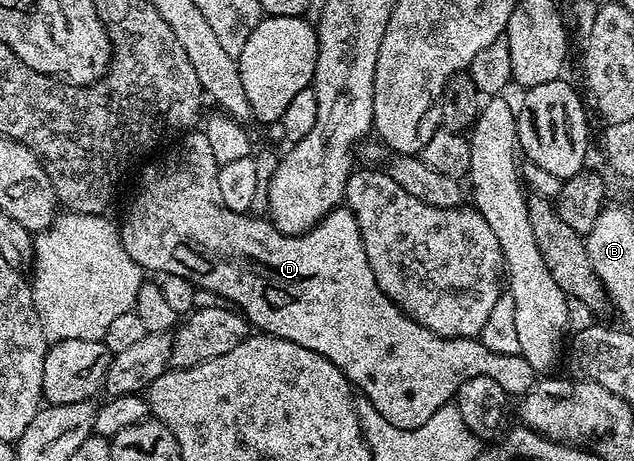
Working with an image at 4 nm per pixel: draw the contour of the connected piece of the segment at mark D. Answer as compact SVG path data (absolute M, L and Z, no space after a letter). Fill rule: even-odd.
M189 130L181 138L182 140L177 144L177 149L166 160L161 160L158 164L149 164L142 170L141 181L137 184L137 193L134 194L133 201L130 202L129 209L125 212L125 217L119 220L121 241L127 254L131 254L133 261L146 273L169 273L187 278L200 291L212 292L214 297L224 298L230 305L236 306L244 314L250 325L254 329L260 330L264 335L278 336L284 340L295 342L312 352L318 352L320 356L330 360L349 379L354 389L364 399L369 400L371 406L375 406L375 410L379 410L379 414L383 414L383 418L387 418L387 422L392 424L402 426L425 424L427 418L431 418L431 414L435 414L435 410L439 410L456 397L459 386L463 386L463 382L467 382L467 378L487 376L494 371L495 353L487 350L487 346L483 346L480 339L467 336L440 336L429 330L427 326L412 320L396 302L387 298L387 294L383 292L379 282L375 280L375 274L371 270L371 262L367 262L367 250L363 250L363 238L359 234L359 222L348 207L338 206L333 211L328 212L314 228L300 232L298 236L289 236L286 232L280 232L272 220L268 218L260 220L259 217L253 216L254 214L227 210L227 206L223 206L223 198L219 194L219 165L214 155L211 154L210 143L205 137L204 131Z

